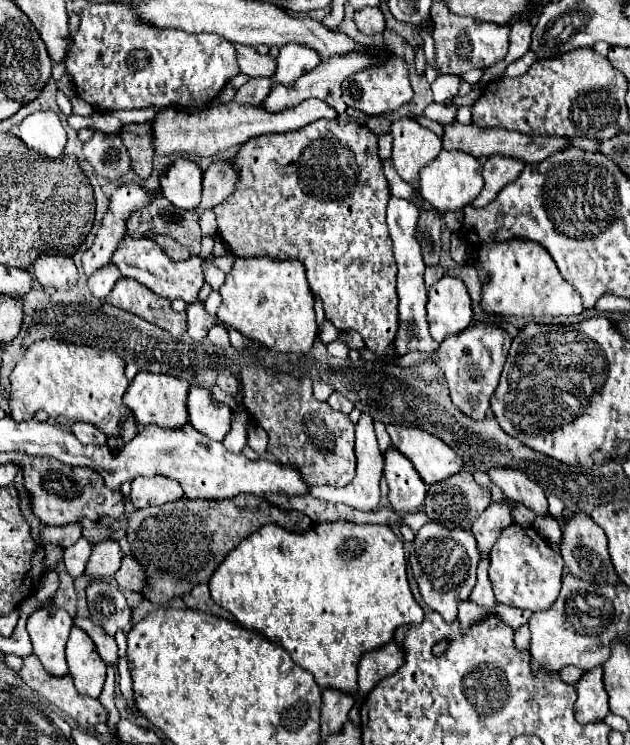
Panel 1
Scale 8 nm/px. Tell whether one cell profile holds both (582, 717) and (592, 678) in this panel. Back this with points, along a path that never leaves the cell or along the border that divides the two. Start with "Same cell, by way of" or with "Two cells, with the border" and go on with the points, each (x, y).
Same cell, by way of (585, 697)

